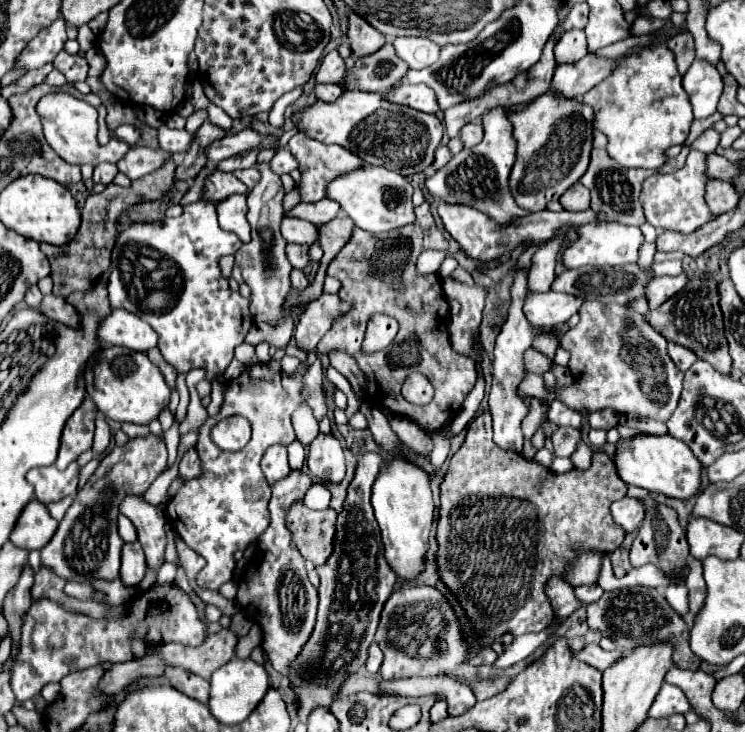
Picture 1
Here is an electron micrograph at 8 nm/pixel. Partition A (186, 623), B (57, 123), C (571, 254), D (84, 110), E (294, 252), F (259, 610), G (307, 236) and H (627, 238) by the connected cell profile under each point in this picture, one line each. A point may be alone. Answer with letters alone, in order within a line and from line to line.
A
B D
C H
E
F
G

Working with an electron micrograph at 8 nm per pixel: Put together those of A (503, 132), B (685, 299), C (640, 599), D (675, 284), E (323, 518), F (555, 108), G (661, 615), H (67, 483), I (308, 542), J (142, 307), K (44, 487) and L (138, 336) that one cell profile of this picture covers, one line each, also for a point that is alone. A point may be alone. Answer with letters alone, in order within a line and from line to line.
A
B
C G
D
E I
F
H K
J
L

